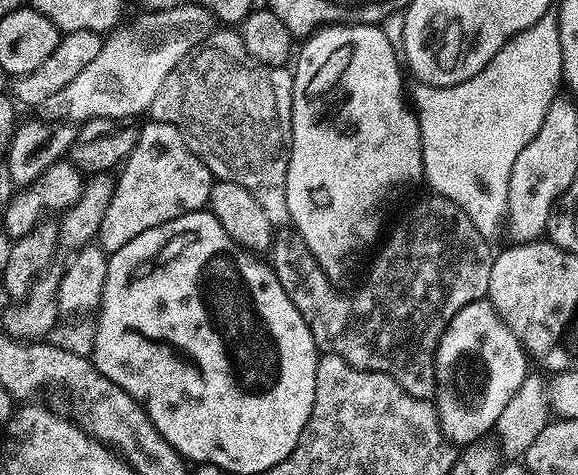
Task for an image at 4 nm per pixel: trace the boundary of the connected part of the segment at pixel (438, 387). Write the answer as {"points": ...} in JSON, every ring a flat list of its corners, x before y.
{"points":[[486,301,465,305,449,321,435,349,433,406,443,438,452,445,475,445,486,431,495,426,501,409,509,405,513,393,523,384,529,374,529,360,522,346,509,329,499,320,499,315]]}

